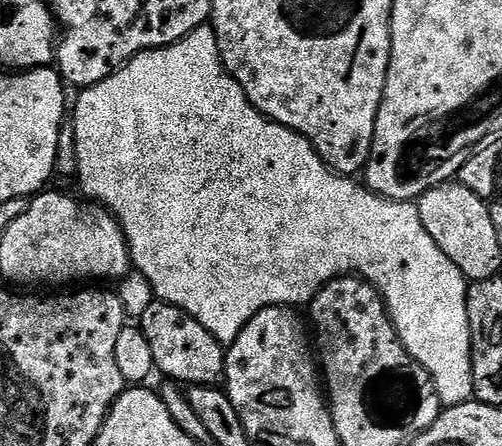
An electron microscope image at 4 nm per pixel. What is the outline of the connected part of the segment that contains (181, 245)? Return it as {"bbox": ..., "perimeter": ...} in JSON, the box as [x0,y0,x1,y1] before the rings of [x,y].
{"bbox":[73,23,474,406],"perimeter":[[[210,23],[202,24],[173,46],[137,54],[124,68],[118,68],[109,78],[105,78],[105,82],[97,82],[97,86],[82,89],[76,96],[79,97],[75,100],[73,127],[76,130],[77,181],[83,187],[82,195],[88,201],[103,205],[119,221],[127,239],[127,248],[131,251],[134,271],[148,280],[154,295],[162,303],[185,310],[197,322],[201,322],[201,326],[205,326],[205,330],[209,330],[209,334],[213,334],[220,344],[231,346],[241,330],[245,330],[247,323],[261,310],[310,305],[319,289],[324,288],[330,280],[354,274],[368,280],[383,296],[387,312],[391,315],[405,350],[433,378],[440,405],[457,406],[474,397],[474,357],[471,356],[471,331],[467,313],[469,281],[461,270],[457,270],[457,266],[453,266],[453,262],[449,262],[449,258],[445,258],[441,246],[429,238],[429,230],[425,230],[421,222],[418,207],[405,200],[387,200],[370,192],[362,183],[354,184],[354,179],[332,172],[306,138],[262,116],[249,102],[245,90],[241,90],[237,81],[227,73],[223,56],[219,52],[217,34]]]}

